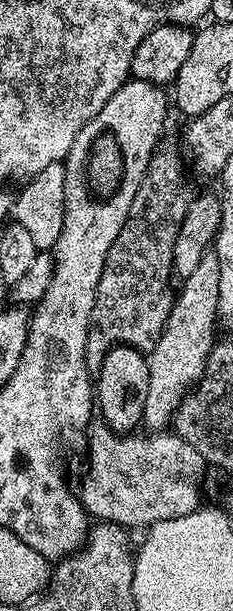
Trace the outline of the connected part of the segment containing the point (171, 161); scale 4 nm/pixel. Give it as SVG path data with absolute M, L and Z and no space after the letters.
M154 151L135 201L131 201L127 221L123 221L123 229L107 253L103 277L99 277L85 350L89 372L98 371L103 357L121 343L148 353L159 341L175 298L174 288L169 288L175 241L194 194L185 180L180 157L173 151Z

